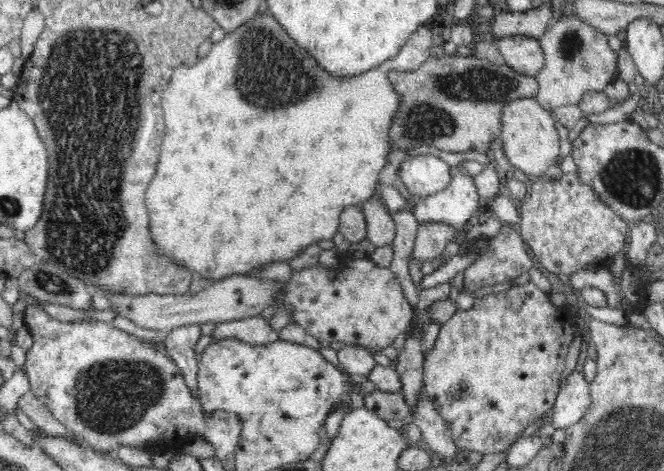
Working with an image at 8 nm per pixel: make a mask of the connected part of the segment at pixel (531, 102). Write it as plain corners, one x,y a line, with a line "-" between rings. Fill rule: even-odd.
535,98
516,99
506,103
501,110
500,143
509,164
527,176
543,176
557,162
560,154
560,140
555,122
552,110
545,109

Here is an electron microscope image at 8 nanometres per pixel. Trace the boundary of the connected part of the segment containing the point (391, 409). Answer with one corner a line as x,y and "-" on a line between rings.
377,389
374,392
368,392
364,394
364,408
374,412
384,421
413,421
412,409
406,405
404,396
400,393
384,393

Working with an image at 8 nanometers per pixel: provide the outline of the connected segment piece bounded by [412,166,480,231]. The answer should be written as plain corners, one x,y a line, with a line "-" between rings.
461,166
451,167
452,180
440,192
430,197
415,198
412,210
417,224
445,224
453,230
468,227
468,220
479,206
478,193
474,181

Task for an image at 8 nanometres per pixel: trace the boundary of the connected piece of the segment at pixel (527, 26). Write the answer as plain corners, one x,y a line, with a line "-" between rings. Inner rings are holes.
551,3
540,4
539,8
525,12
497,14
491,20
495,41
506,36
528,36
539,39
552,23
554,10

